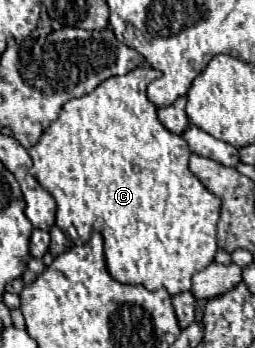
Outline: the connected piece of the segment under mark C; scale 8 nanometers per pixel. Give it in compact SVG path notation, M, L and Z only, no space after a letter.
M143 66L143 68L135 68L125 76L111 76L105 82L101 82L93 92L81 96L81 98L71 98L63 104L59 118L55 122L51 122L51 126L43 132L43 136L37 140L37 144L33 144L29 148L29 156L33 158L33 166L31 166L31 174L37 178L37 182L55 198L57 202L57 226L69 236L69 240L75 246L81 246L89 240L89 234L93 230L103 234L105 240L105 258L107 258L107 268L113 274L115 280L123 282L123 284L143 284L147 290L159 290L159 288L167 288L169 294L179 294L183 290L191 288L191 276L203 268L207 268L217 252L217 222L219 222L219 210L221 210L221 200L211 194L197 176L193 176L189 172L189 144L185 142L183 136L179 134L171 134L157 118L157 108L149 102L149 98L145 96L145 88L151 80L159 78L159 70Z

